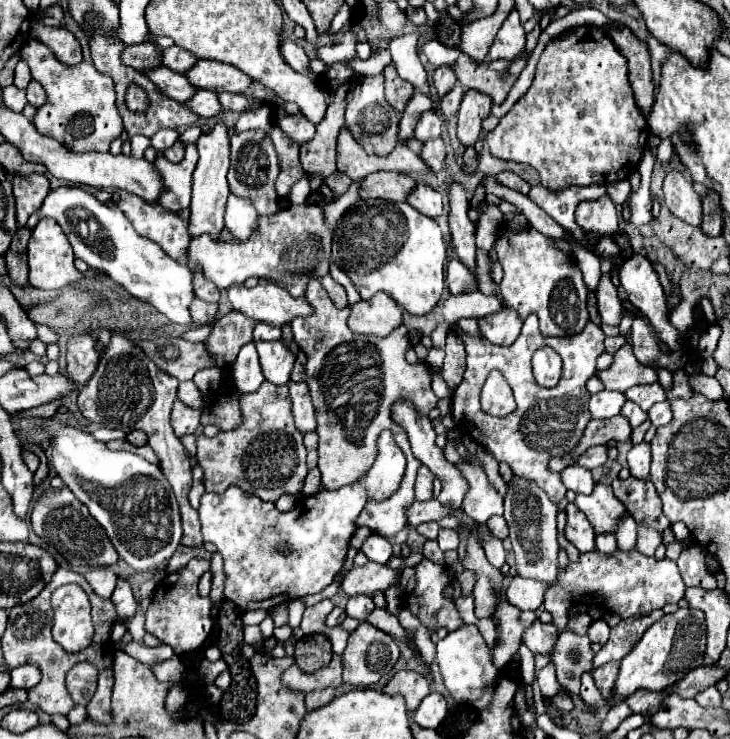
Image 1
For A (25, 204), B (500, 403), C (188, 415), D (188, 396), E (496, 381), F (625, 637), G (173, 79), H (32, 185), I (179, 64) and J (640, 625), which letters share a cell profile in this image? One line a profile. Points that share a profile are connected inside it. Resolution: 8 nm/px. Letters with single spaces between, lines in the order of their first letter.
A H
B E
C
D
F J
G
I

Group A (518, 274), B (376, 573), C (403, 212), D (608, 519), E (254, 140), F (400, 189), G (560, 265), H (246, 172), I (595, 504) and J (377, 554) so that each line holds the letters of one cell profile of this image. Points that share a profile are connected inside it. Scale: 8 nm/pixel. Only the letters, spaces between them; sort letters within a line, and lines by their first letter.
A G
B
C
D I
E H
F
J

